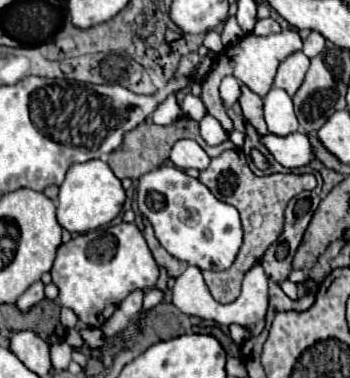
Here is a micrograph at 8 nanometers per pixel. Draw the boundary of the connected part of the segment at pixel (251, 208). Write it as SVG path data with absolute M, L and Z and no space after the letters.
M235 149L235 151L223 151L219 157L211 159L211 165L205 171L201 171L199 181L219 201L233 205L239 211L239 217L243 223L243 245L239 249L235 263L225 271L203 271L203 279L205 279L207 287L211 287L213 299L219 303L233 303L239 297L245 273L253 265L261 263L269 245L273 241L277 241L277 237L281 235L283 211L285 211L287 203L301 191L315 189L315 177L313 175L293 175L293 173L289 173L289 175L275 173L275 175L267 175L267 177L257 177L249 169L245 153L241 149Z

